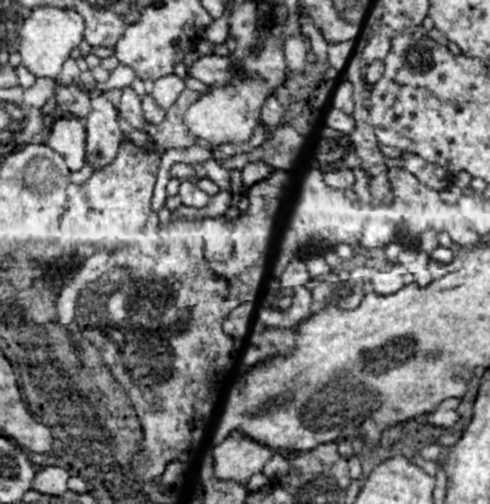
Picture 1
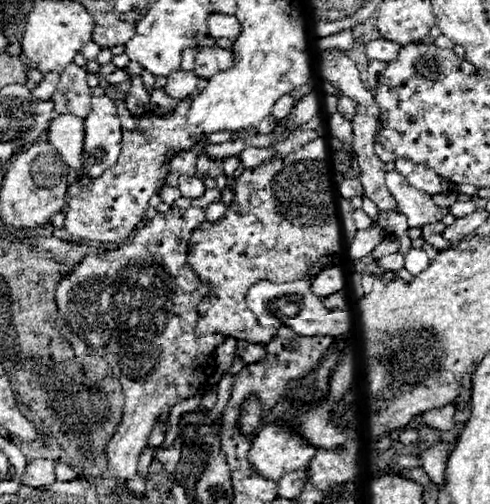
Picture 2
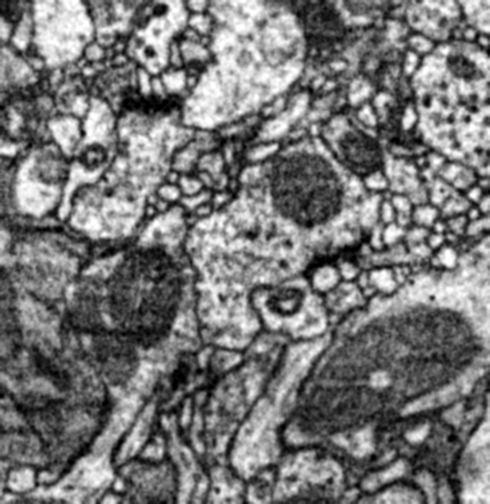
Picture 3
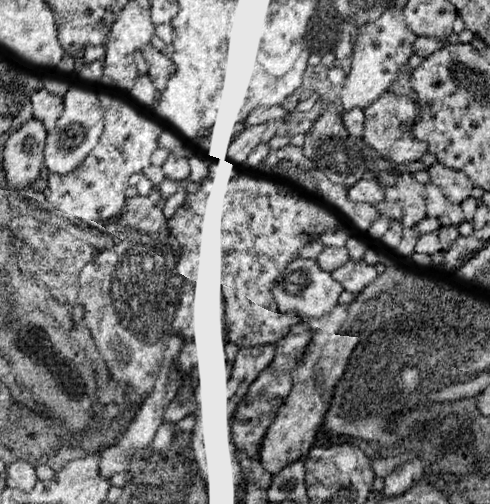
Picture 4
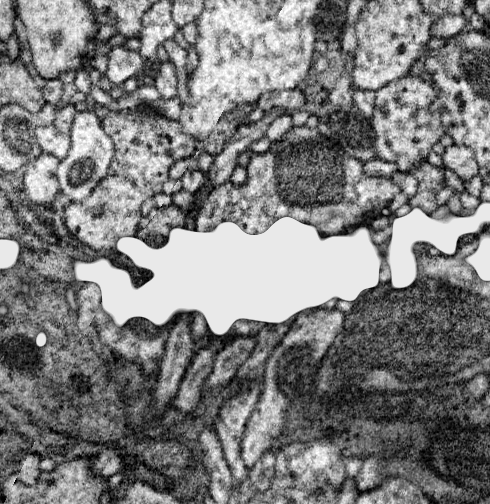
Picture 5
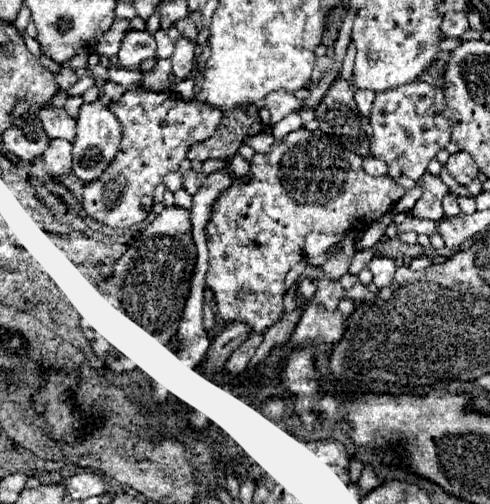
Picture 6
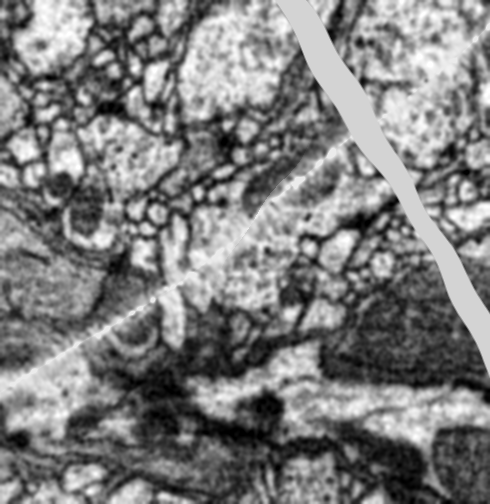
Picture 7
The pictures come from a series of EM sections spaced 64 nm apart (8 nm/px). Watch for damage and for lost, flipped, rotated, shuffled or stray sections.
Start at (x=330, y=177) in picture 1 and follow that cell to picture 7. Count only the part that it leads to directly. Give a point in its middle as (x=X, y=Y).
(x=366, y=167)

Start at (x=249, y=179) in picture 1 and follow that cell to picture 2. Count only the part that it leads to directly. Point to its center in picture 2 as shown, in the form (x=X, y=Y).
(x=251, y=157)

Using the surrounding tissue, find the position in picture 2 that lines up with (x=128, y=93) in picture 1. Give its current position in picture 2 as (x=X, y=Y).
(x=136, y=89)

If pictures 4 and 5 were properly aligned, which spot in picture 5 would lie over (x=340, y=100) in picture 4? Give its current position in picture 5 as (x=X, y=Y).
(x=351, y=83)

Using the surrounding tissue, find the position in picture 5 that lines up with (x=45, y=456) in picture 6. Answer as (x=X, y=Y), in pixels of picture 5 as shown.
(x=58, y=438)

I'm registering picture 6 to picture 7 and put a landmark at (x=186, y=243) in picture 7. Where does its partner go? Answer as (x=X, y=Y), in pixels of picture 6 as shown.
(x=223, y=212)

